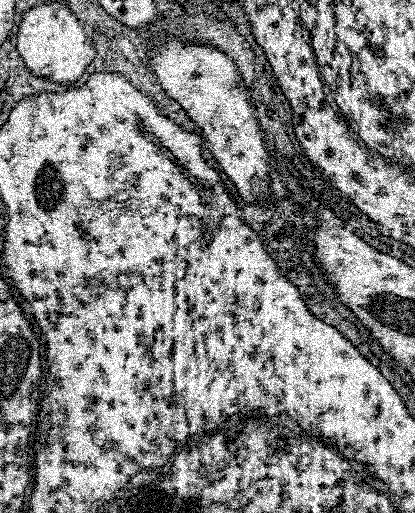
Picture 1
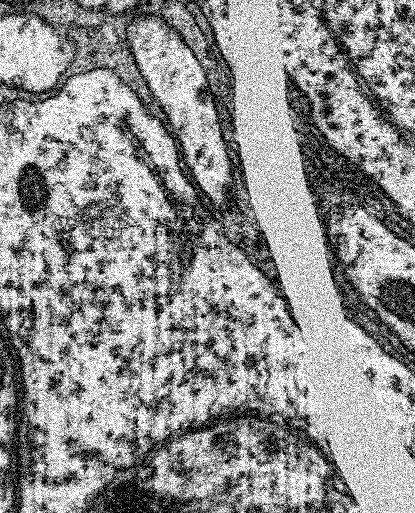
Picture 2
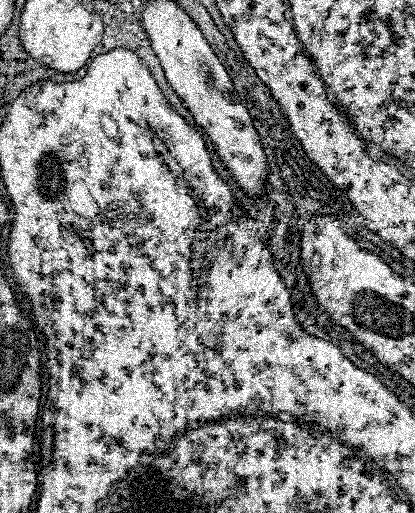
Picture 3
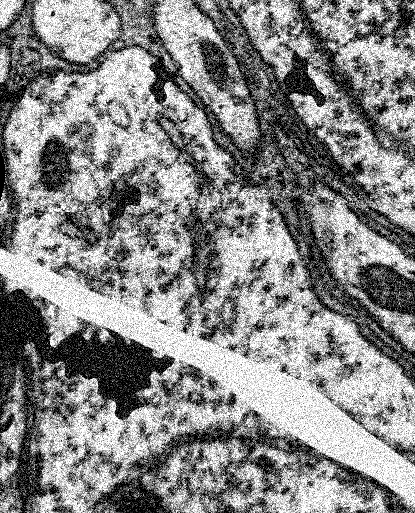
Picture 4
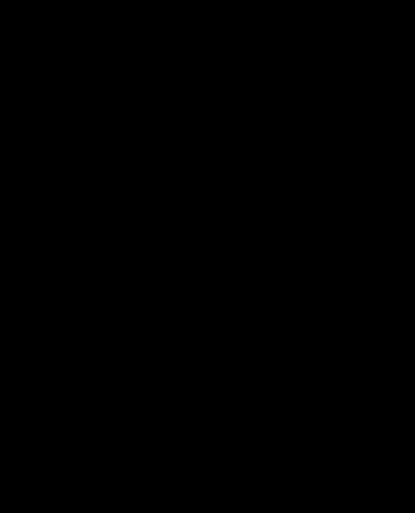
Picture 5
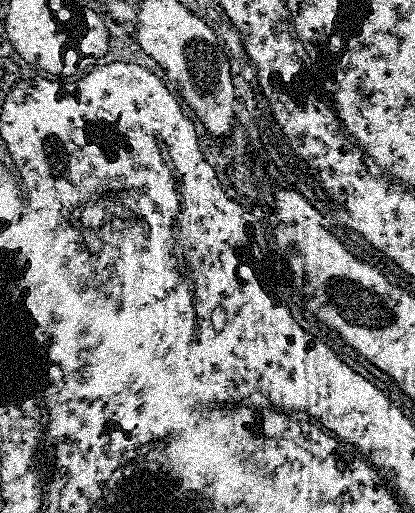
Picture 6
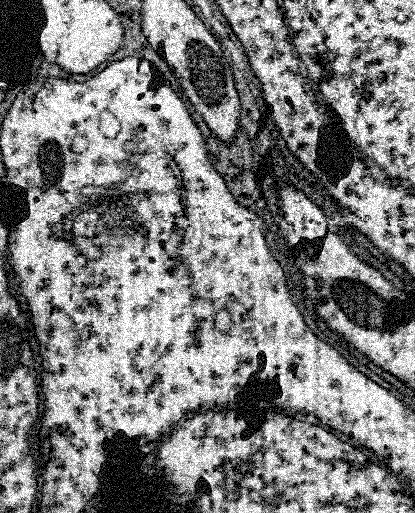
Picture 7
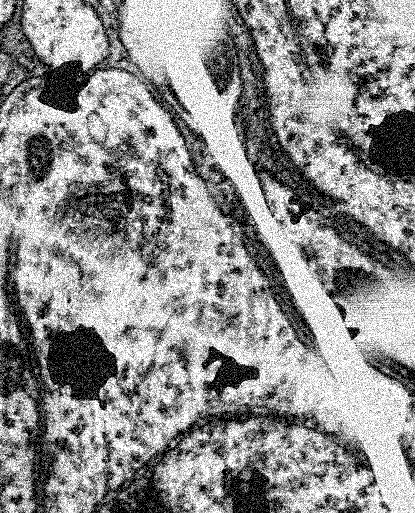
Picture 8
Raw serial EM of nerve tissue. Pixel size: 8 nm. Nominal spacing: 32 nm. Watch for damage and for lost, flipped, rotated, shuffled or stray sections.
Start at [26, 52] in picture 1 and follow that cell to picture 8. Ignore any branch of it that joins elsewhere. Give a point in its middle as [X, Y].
[65, 32]

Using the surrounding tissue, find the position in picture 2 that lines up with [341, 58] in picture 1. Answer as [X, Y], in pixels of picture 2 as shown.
[386, 50]

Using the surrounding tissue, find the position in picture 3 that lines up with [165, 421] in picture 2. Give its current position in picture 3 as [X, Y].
[185, 414]

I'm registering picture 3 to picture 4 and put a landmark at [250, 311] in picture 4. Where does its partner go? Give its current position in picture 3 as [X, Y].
[236, 335]

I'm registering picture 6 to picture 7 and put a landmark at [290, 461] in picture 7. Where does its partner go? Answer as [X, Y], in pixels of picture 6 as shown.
[289, 459]

